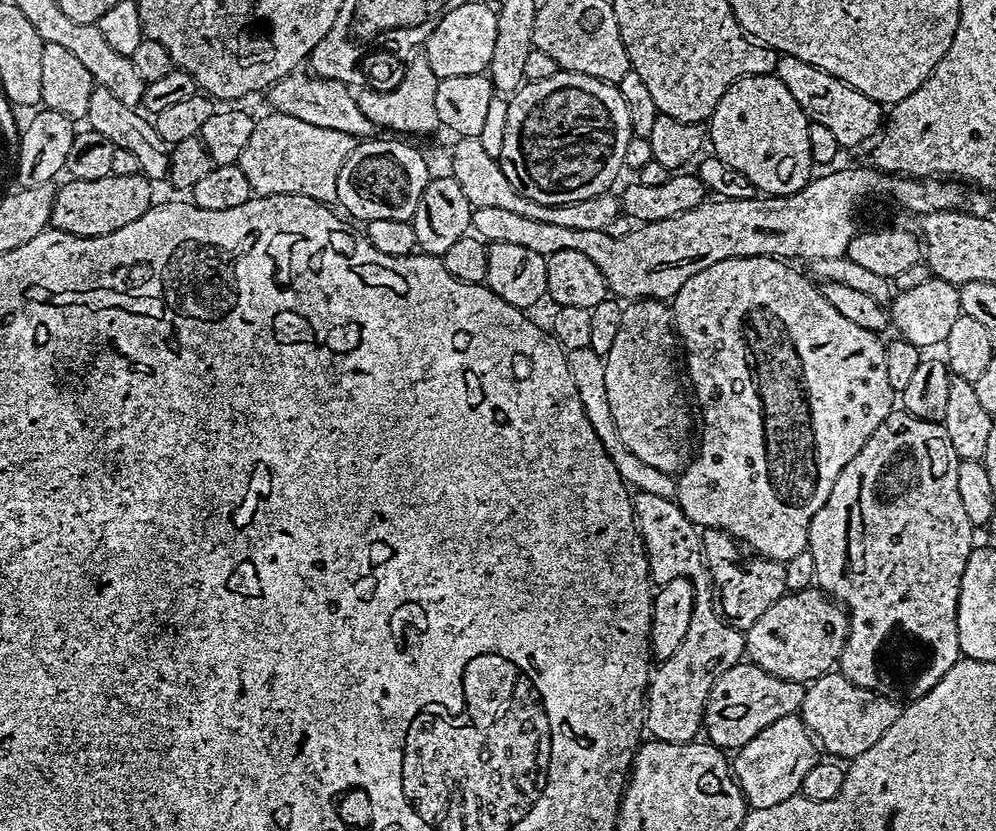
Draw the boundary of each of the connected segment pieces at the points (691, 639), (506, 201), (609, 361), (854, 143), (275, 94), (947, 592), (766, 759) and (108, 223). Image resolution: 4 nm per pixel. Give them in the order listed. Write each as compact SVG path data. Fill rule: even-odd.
M636 492L632 511L636 513L636 528L644 543L648 573L652 575L653 585L665 584L673 576L686 576L694 586L694 615L690 617L690 630L686 630L685 645L663 661L657 672L655 669L651 673L646 693L647 735L662 742L690 744L701 735L704 702L708 699L709 685L703 684L700 679L725 672L730 664L741 663L746 656L746 636L741 629L730 626L717 611L712 578L708 575L704 554L700 551L700 532L690 518L686 518L675 499L667 500L658 498L658 494Z
M461 136L455 142L457 144L452 148L450 175L456 179L458 186L462 186L462 194L466 194L466 202L470 202L473 208L495 206L502 210L511 210L514 214L522 214L526 218L534 218L538 222L550 222L553 226L566 226L569 230L598 230L599 232L603 232L605 226L609 225L611 220L621 215L622 209L619 199L611 191L598 194L594 198L582 198L582 202L566 202L565 204L534 202L534 198L526 198L522 194L518 194L518 190L514 190L514 186L510 186L510 181L506 178L506 174L502 174L502 166L499 159L486 154L485 147L482 146L478 136Z
M634 300L624 308L622 314L622 327L618 330L618 335L614 338L614 346L610 346L607 356L604 357L604 365L606 366L606 398L610 398L610 414L616 423L618 434L622 438L622 442L634 454L638 454L638 458L642 458L642 462L648 463L650 466L658 466L658 470L669 474L676 474L683 469L684 465L690 459L690 448L688 452L688 435L692 432L692 416L688 413L688 400L684 397L684 392L680 389L680 380L682 384L682 376L676 373L676 360L672 357L672 351L678 348L678 337L674 331L672 322L672 313L669 305L663 300Z
M780 54L776 58L774 75L784 83L786 90L790 90L790 94L794 94L794 102L802 106L811 123L826 126L834 133L841 149L856 148L863 140L871 141L881 131L882 105L876 98L866 98L866 94L854 90L854 86L834 78L834 74L826 74L826 70L802 62L802 58L797 56Z
M297 70L289 72L287 76L273 82L267 89L266 97L272 103L272 112L281 112L287 116L300 119L301 122L310 122L310 126L322 126L326 130L342 130L354 138L368 138L373 135L374 125L358 106L354 92L343 80L322 78L307 71Z
M894 410L882 422L882 426L878 426L878 430L870 434L866 446L862 446L862 450L858 450L858 454L854 454L854 458L850 458L847 466L840 471L838 482L834 482L834 490L830 490L830 498L826 498L822 510L818 510L818 514L814 514L810 522L806 550L814 554L815 587L843 605L848 614L848 637L840 655L838 671L850 682L897 702L917 700L934 690L942 674L946 674L946 670L950 670L950 666L954 666L954 662L962 658L962 633L958 630L958 594L962 586L962 570L966 570L966 558L970 558L974 547L974 526L970 518L966 518L962 497L958 495L960 462L954 446L950 446L950 434L946 434L943 423L935 424L910 414L907 410Z
M799 715L778 718L766 730L754 734L746 746L735 749L731 757L732 774L747 800L749 809L778 808L786 798L797 795L810 766L818 762L818 744Z
M107 176L93 180L65 179L61 188L55 189L52 197L51 227L75 236L101 236L122 230L129 222L134 222L145 208L152 207L154 197L148 193L150 181L147 176Z

